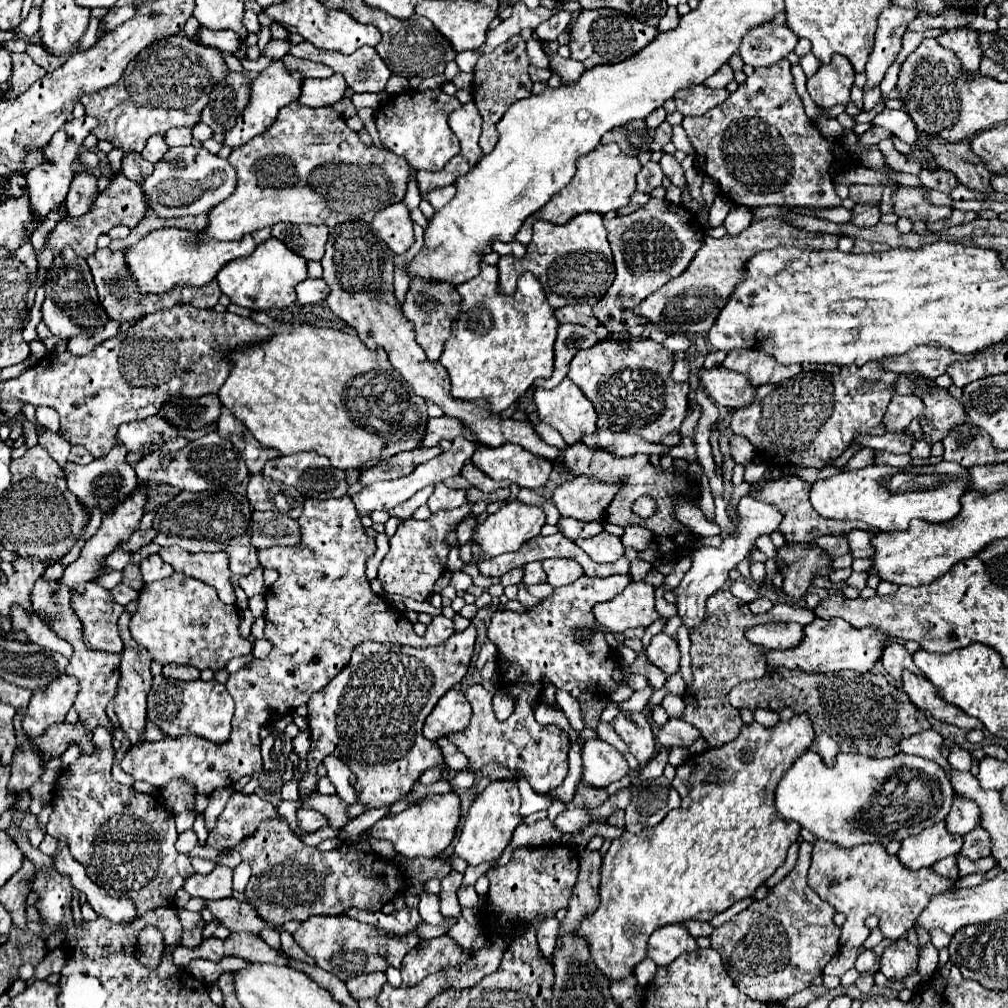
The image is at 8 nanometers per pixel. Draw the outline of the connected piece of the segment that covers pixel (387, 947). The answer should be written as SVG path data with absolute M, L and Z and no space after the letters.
M348 915L338 917L310 917L300 925L300 929L294 933L296 943L316 959L316 963L326 969L328 973L340 977L342 981L366 973L366 971L386 971L390 965L400 969L402 959L410 949L414 949L420 943L420 937L414 933L406 935L390 935L378 927L370 927L368 923L360 923L356 919L350 919Z

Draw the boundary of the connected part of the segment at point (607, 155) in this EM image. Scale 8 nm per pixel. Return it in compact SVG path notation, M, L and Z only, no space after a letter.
M616 143L610 145L598 145L594 151L590 151L586 157L578 159L578 171L570 185L566 185L546 207L542 207L540 219L550 221L550 223L566 223L574 215L584 213L584 211L594 211L594 213L608 213L616 211L622 205L630 203L630 195L636 191L636 173L640 171L640 163L632 155L622 155L620 147Z

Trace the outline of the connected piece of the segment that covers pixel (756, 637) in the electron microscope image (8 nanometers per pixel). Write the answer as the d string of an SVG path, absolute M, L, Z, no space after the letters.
M768 623L746 631L746 639L768 649L790 649L802 643L804 627L798 623Z

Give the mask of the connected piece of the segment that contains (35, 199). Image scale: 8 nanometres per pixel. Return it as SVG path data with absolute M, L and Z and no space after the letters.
M80 117L80 119L72 119L68 123L64 123L64 127L52 137L52 141L48 143L48 147L44 149L46 157L50 159L50 163L46 165L40 165L32 171L26 173L26 179L28 179L28 193L30 193L30 209L32 209L32 215L34 219L40 223L44 221L52 211L56 211L64 199L66 199L66 191L70 187L70 181L74 177L74 171L72 171L72 163L76 161L76 155L80 151L80 145L84 141L84 137L92 131L92 127L96 127L98 121L94 117Z

